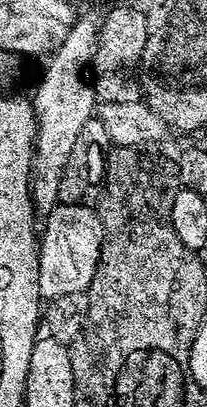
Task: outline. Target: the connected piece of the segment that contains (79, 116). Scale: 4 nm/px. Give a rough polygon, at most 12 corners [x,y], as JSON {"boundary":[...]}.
{"boundary":[[76,19],[44,61],[29,189],[44,218],[79,130],[95,116],[87,79],[98,21]]}

